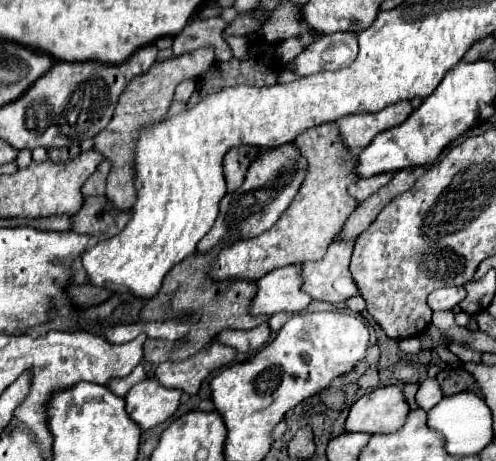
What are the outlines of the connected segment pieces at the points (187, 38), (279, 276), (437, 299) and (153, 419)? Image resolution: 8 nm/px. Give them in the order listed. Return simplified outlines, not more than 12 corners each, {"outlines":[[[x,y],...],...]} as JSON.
{"outlines":[[[220,17],[192,19],[174,37],[172,51],[182,55],[212,45],[218,61],[230,61],[222,39],[228,23]],[[300,265],[256,281],[250,315],[298,313],[310,303],[300,291]],[[442,287],[428,295],[432,311],[452,309],[464,287]],[[156,379],[136,383],[126,413],[142,431],[178,409],[180,391]]]}

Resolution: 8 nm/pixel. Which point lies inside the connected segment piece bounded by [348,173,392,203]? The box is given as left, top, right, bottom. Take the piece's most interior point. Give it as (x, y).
(363, 188)

